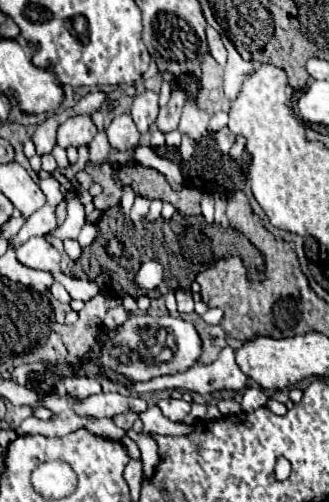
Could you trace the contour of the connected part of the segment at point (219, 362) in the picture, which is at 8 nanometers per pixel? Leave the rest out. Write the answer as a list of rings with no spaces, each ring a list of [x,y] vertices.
[[[224,347],[218,359],[210,365],[194,365],[184,373],[176,373],[170,377],[154,377],[144,383],[132,383],[132,391],[156,391],[156,389],[184,389],[196,393],[214,393],[222,389],[242,391],[246,387],[246,375],[234,361],[234,349]]]

